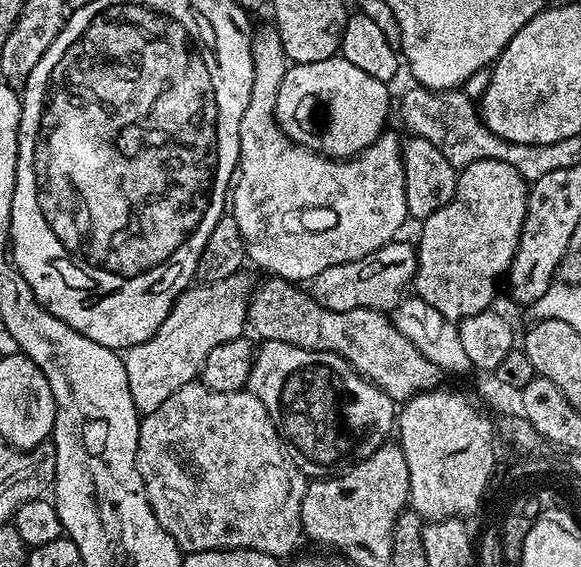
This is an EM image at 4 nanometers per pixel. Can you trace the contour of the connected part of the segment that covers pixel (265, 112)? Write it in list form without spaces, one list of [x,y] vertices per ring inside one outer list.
[[[273,27],[254,30],[251,51],[252,90],[249,91],[245,115],[241,115],[239,167],[229,197],[229,213],[237,219],[237,227],[241,227],[245,257],[250,264],[252,261],[260,265],[264,274],[272,277],[283,277],[292,283],[307,283],[311,278],[321,275],[325,267],[337,267],[341,263],[365,259],[365,255],[400,236],[399,228],[409,221],[403,147],[400,138],[395,138],[391,131],[385,131],[369,148],[362,149],[358,156],[336,159],[291,141],[275,122],[275,96],[289,67],[279,32]]]

